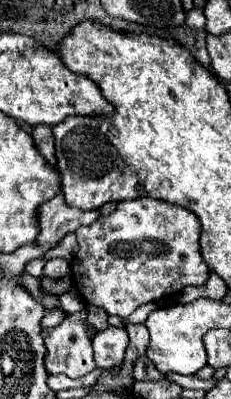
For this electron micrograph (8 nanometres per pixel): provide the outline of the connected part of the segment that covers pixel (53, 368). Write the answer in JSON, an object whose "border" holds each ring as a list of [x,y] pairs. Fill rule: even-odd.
{"border":[[[82,310],[78,314],[64,318],[60,326],[44,332],[44,344],[48,350],[44,362],[46,362],[48,374],[66,374],[70,378],[80,378],[96,368],[94,358],[92,358],[92,340],[88,340],[84,320],[86,320],[86,312]]]}

